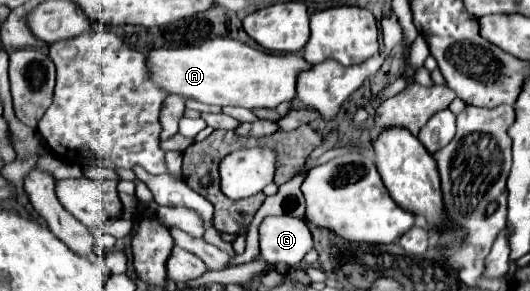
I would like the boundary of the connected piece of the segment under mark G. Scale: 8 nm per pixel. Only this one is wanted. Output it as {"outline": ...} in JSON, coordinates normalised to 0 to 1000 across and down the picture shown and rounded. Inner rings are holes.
{"outline":[[[504,742],[489,777],[492,887],[511,907],[538,900],[553,914],[568,900],[587,852],[591,818],[583,777],[568,749]]]}

